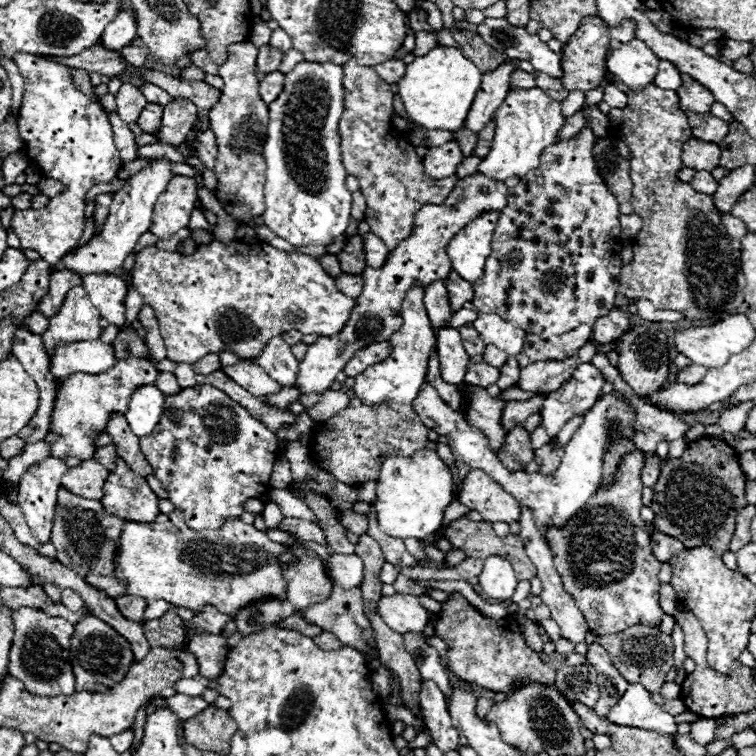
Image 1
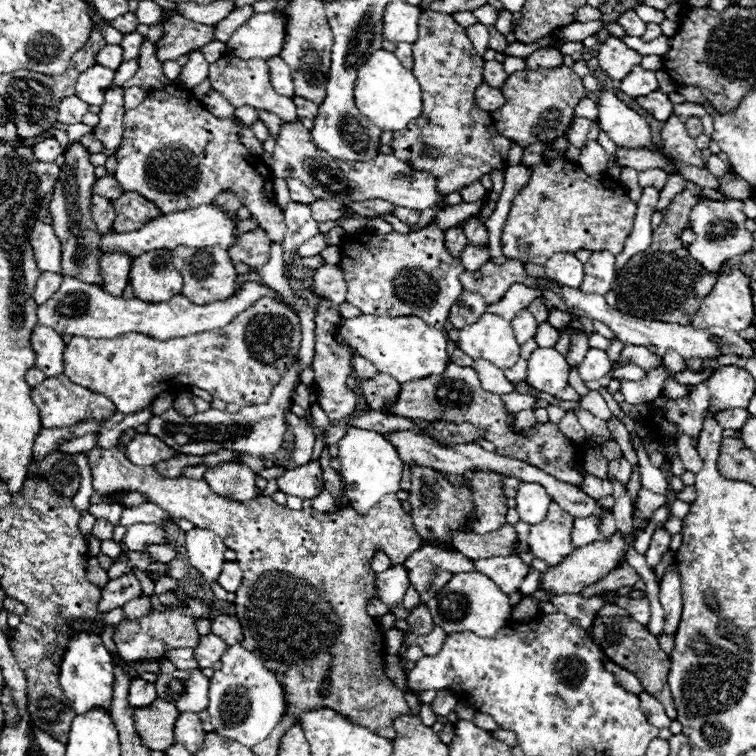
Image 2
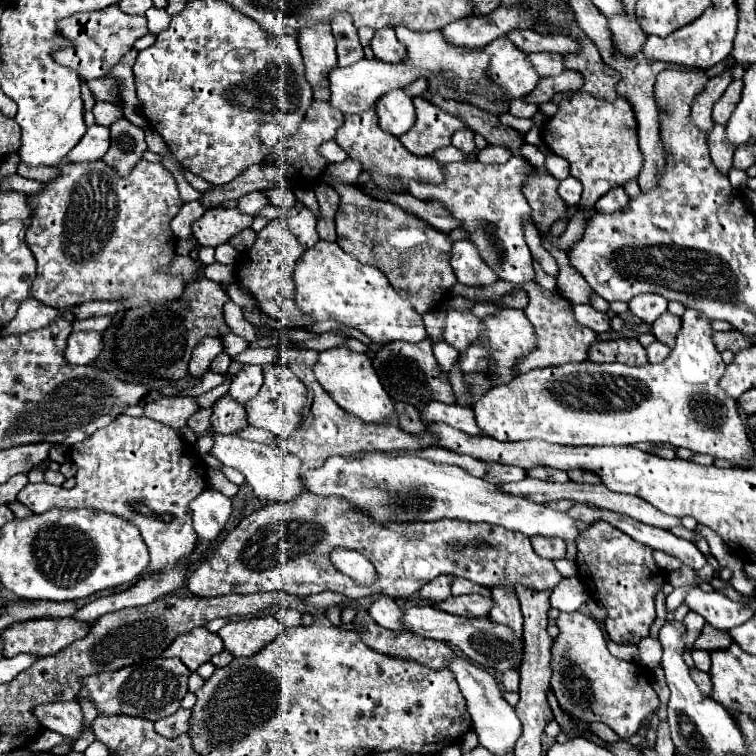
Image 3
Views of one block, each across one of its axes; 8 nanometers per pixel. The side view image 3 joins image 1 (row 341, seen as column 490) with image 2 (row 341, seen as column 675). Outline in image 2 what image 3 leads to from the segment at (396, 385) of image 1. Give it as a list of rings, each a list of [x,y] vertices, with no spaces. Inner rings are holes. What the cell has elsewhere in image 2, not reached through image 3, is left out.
[[[362,314],[358,318],[344,318],[340,328],[340,338],[360,356],[368,358],[380,372],[390,374],[400,384],[428,374],[442,374],[448,364],[446,354],[446,336],[442,330],[436,330],[422,322],[416,316],[374,316]]]

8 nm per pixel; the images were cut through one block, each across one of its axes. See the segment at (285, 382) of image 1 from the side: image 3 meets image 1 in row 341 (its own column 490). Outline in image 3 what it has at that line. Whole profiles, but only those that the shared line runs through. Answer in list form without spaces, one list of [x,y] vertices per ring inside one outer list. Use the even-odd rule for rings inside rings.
[[[466,240],[452,244],[450,264],[456,278],[466,286],[486,286],[498,280],[498,276],[480,260],[480,254]]]

